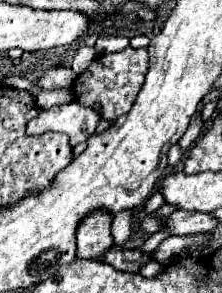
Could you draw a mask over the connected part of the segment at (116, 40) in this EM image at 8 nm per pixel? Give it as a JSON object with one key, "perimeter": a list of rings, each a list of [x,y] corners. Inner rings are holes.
{"perimeter":[[[100,35],[96,41],[96,51],[98,53],[112,53],[112,51],[122,51],[124,47],[130,45],[130,39],[120,35]]]}

